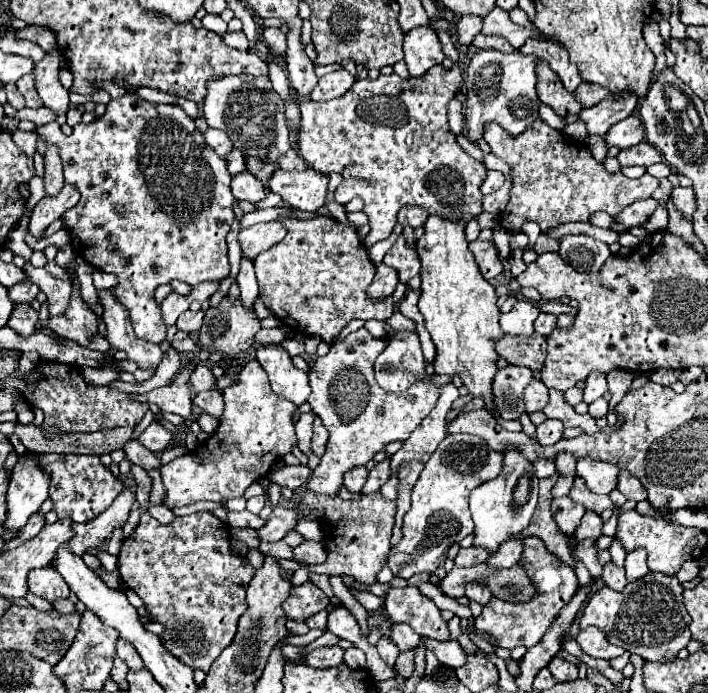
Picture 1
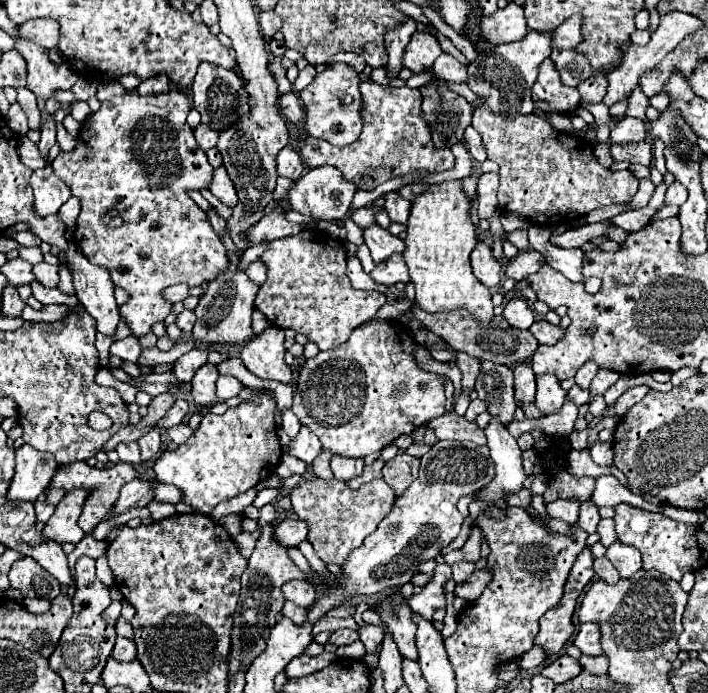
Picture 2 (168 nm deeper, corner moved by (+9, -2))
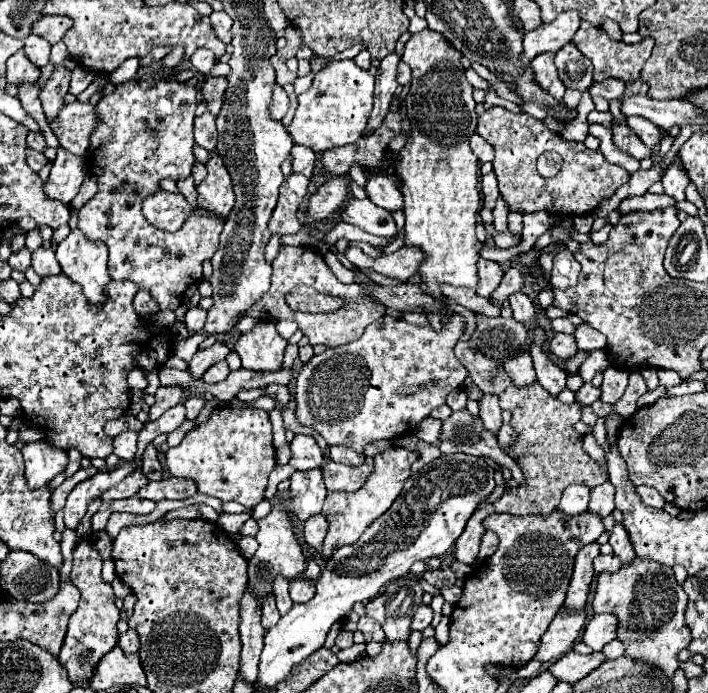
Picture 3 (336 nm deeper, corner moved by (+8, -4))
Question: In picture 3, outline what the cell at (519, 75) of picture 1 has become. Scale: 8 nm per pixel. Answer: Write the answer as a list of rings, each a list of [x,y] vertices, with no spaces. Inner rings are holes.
[[[566,11],[566,13],[560,13],[552,23],[540,25],[534,31],[526,33],[522,61],[526,61],[526,65],[530,65],[532,57],[536,57],[538,53],[556,51],[562,45],[570,43],[570,39],[578,31],[578,27],[580,27],[578,11]]]

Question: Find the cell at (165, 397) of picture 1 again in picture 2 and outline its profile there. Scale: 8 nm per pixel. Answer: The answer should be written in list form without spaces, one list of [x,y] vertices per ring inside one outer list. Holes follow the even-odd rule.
[[[191,349],[181,359],[177,359],[173,365],[173,375],[177,377],[177,381],[187,383],[189,379],[193,379],[195,371],[207,363],[207,353],[209,349]]]

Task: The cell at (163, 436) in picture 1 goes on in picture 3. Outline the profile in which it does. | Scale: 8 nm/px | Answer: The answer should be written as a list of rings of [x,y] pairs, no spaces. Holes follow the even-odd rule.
[[[148,445],[144,459],[142,459],[142,473],[150,479],[150,481],[160,481],[162,479],[162,465],[158,461],[158,451],[154,449],[154,445]]]

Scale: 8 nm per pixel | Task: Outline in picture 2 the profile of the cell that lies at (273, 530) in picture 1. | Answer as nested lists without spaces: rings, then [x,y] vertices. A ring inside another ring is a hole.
[[[281,519],[273,523],[273,537],[283,547],[295,547],[307,537],[307,527],[301,519]]]

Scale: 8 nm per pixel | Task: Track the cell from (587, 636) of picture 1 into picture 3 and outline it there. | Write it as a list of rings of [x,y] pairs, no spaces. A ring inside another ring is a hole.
[[[596,613],[586,625],[582,641],[594,651],[602,651],[606,643],[616,639],[616,631],[618,631],[618,617],[614,613]]]

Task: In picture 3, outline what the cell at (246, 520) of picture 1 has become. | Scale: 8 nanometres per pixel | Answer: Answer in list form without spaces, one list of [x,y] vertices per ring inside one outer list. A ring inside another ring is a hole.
[[[390,447],[374,457],[374,471],[368,475],[366,483],[356,493],[328,493],[326,495],[324,509],[322,509],[322,513],[330,521],[330,529],[328,529],[328,535],[324,541],[326,559],[334,553],[334,549],[358,541],[358,537],[364,533],[364,529],[390,509],[390,505],[402,491],[406,479],[412,475],[410,465],[416,459],[418,459],[418,455],[414,451],[408,451],[402,447]]]

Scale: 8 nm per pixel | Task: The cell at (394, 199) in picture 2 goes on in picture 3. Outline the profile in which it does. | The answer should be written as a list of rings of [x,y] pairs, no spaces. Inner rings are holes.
[[[370,177],[364,189],[374,205],[388,211],[402,209],[402,193],[394,185],[392,177]]]

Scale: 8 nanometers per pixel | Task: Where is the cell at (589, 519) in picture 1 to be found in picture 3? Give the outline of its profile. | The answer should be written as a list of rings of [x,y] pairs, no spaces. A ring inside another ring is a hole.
[[[606,481],[602,485],[596,485],[592,489],[590,511],[598,513],[600,517],[606,517],[614,511],[614,485],[610,481]]]

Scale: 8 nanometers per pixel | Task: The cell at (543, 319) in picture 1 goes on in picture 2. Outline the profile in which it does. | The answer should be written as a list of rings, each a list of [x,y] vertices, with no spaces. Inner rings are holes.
[[[535,321],[531,327],[529,327],[529,331],[531,331],[531,335],[533,337],[537,337],[539,339],[539,343],[543,343],[543,345],[553,345],[553,343],[557,343],[557,339],[561,339],[561,335],[563,335],[563,329],[561,327],[555,327],[555,325],[551,325],[549,321]]]

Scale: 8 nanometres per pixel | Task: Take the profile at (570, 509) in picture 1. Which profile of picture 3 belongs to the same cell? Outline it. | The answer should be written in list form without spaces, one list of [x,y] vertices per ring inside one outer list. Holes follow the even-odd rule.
[[[568,485],[564,489],[564,495],[560,499],[558,509],[562,509],[566,515],[578,515],[584,513],[588,509],[588,501],[590,501],[590,487],[586,485]]]

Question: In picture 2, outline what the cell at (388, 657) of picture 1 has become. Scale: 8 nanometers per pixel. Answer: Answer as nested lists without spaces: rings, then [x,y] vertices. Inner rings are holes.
[[[365,625],[363,629],[359,629],[359,635],[361,635],[361,641],[363,641],[367,653],[375,653],[381,647],[381,641],[383,641],[383,629],[381,627]]]

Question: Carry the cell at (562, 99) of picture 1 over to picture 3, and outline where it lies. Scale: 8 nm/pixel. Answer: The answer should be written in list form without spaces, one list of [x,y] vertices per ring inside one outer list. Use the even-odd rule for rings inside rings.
[[[540,53],[532,59],[532,69],[536,75],[536,81],[542,83],[542,89],[546,89],[552,97],[562,99],[566,87],[558,79],[556,65],[554,65],[554,53]]]

